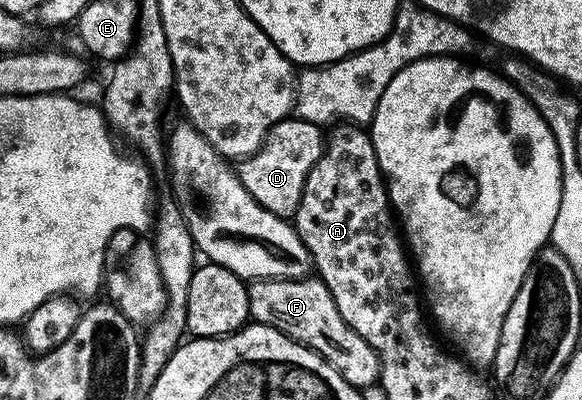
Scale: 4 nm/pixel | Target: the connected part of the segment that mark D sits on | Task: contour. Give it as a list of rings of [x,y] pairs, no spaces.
[[[299,118],[283,120],[270,129],[253,156],[245,156],[235,165],[236,173],[242,186],[246,186],[246,190],[250,190],[253,198],[266,210],[270,210],[270,214],[295,217],[306,178],[324,153],[325,143],[326,136],[321,125]]]

